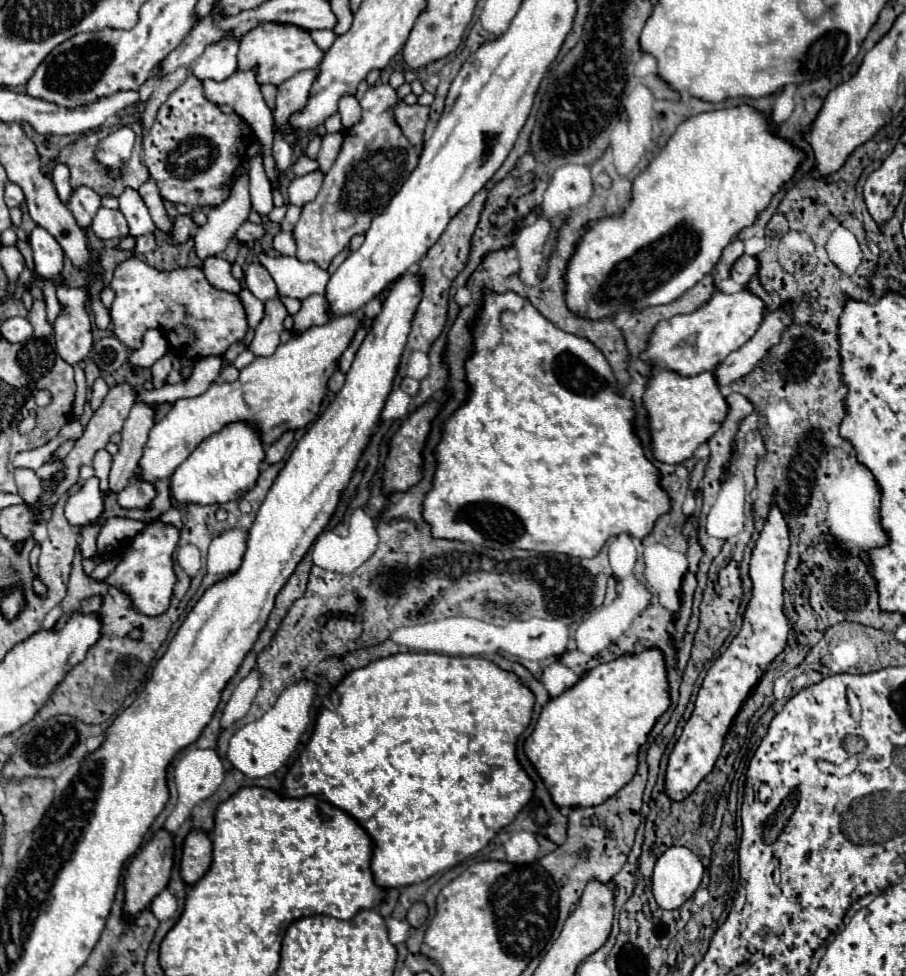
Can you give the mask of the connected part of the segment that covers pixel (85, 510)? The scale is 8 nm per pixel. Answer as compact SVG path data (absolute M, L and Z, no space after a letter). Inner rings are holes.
M96 477L88 479L78 493L68 497L68 501L64 505L64 515L66 515L68 523L76 525L76 527L100 523L102 513L104 513L104 501L100 497Z

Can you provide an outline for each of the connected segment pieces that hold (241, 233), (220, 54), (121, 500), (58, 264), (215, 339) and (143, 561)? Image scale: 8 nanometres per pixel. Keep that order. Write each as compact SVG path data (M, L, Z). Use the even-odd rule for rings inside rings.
M244 221L244 223L240 225L240 229L236 231L234 239L240 241L240 243L250 243L250 241L262 239L262 235L264 235L264 227L262 227L262 225L256 225L256 223Z
M232 37L218 41L218 45L210 45L210 49L206 49L204 55L192 65L194 77L198 77L200 81L224 81L236 71L236 53L238 41L234 41Z
M138 469L134 473L134 477L130 479L130 485L118 495L118 505L122 509L144 509L150 505L150 501L156 497L154 485L144 483L138 479Z
M42 227L30 233L30 247L34 253L34 275L36 279L52 279L62 273L64 251L58 241Z
M130 257L116 267L110 287L114 291L114 301L112 301L112 307L110 307L110 319L114 323L114 335L128 349L140 349L144 333L148 329L160 329L166 335L166 339L170 343L170 349L178 357L194 361L196 353L198 353L198 359L210 357L210 355L224 355L226 349L232 343L242 341L246 337L248 323L246 323L246 313L244 313L244 307L242 307L238 295L212 287L206 281L202 269L198 269L198 267L158 271L158 269L150 267L148 263L144 263L142 259Z
M160 519L150 521L124 549L118 565L104 579L104 583L128 595L132 599L132 609L138 613L144 613L148 617L166 613L166 609L170 607L170 597L172 597L174 583L176 583L172 553L178 545L178 539L180 539L180 531L174 525L166 525Z

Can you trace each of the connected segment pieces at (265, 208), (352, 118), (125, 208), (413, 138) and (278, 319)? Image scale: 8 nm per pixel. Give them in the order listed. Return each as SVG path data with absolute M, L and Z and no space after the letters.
M254 155L254 159L248 165L248 175L250 175L250 199L252 199L252 211L258 215L268 215L272 211L272 189L270 181L264 173L262 167L262 157Z
M354 95L342 97L342 101L340 101L340 117L342 117L344 131L360 121L360 103L358 103L358 99Z
M126 187L124 193L118 197L118 201L120 201L120 211L128 221L130 235L140 237L140 235L150 235L156 231L142 197L138 197L138 193L134 189Z
M400 101L394 109L394 117L402 129L402 133L408 137L408 141L412 145L420 145L424 139L424 129L428 123L428 113L430 107L424 105L406 105L404 101Z
M280 299L268 301L266 303L266 313L260 325L254 331L254 339L250 343L250 351L258 357L270 357L276 347L280 345L280 333L282 333L282 323L286 319L286 307L280 303Z

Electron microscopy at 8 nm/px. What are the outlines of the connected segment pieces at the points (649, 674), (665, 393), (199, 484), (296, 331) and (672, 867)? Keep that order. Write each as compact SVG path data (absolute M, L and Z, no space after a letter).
M646 649L638 655L622 655L590 669L574 687L544 705L532 735L524 741L524 753L558 807L596 807L618 793L626 781L634 777L638 767L638 749L646 743L650 729L668 705L670 687L662 653L658 649Z
M658 369L652 373L650 383L642 395L642 405L648 413L650 451L656 461L678 465L690 459L698 445L706 443L726 417L726 399L722 397L714 373L700 373L694 377L680 377L672 371Z
M234 423L202 441L170 477L170 493L180 505L222 505L244 497L258 479L264 445L250 423Z
M322 295L306 297L300 311L294 315L292 335L300 335L314 325L322 325L324 317L330 317L330 315L332 315L332 309L330 309L330 303L326 301L326 297L322 297Z
M668 847L656 861L652 895L662 909L678 909L694 895L704 867L688 847Z

